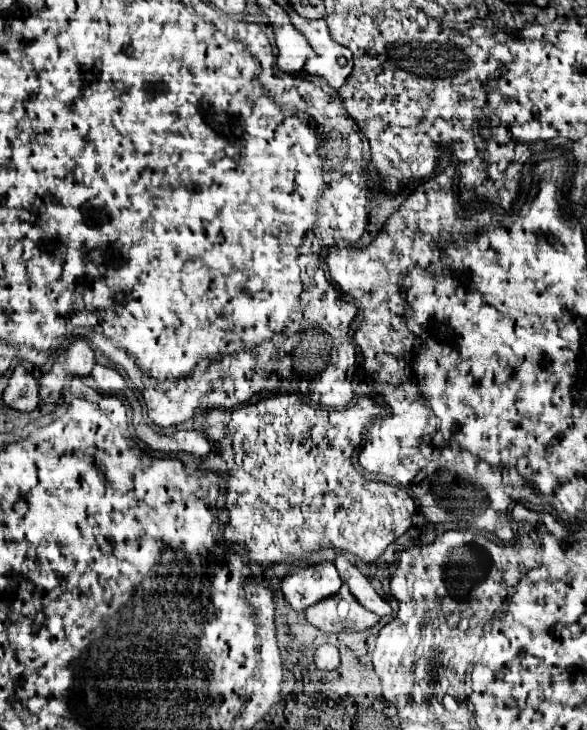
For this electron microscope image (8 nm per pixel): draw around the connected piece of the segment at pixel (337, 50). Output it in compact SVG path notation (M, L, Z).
M289 13L289 17L291 21L295 21L295 25L299 25L299 29L303 29L305 37L311 41L311 47L317 53L319 67L309 69L309 73L325 77L333 89L339 89L353 67L351 51L331 39L329 27L323 19L311 21L301 17L299 13Z

